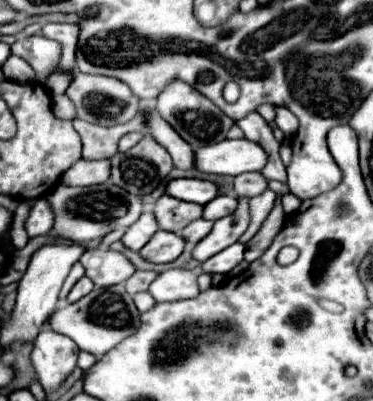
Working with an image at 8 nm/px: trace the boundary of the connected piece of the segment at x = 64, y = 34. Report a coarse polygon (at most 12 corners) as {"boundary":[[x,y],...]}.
{"boundary":[[46,24],[40,34],[62,44],[54,72],[76,68],[78,26]]}

